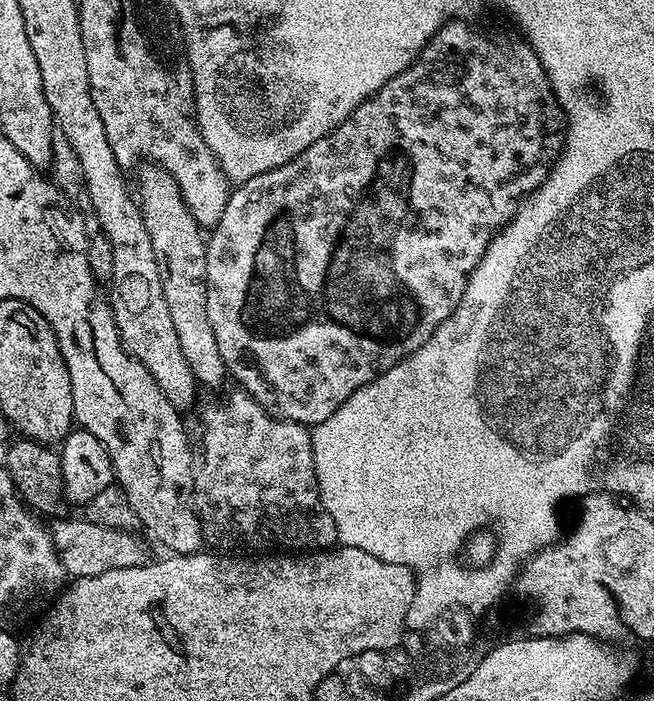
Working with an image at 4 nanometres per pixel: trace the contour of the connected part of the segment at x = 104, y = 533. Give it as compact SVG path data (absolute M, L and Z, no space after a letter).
M87 518L68 519L53 519L50 524L50 531L54 546L58 550L58 558L69 577L79 578L94 574L106 574L106 570L118 570L119 568L141 568L142 565L149 563L149 541L143 535L140 537L140 534L136 532L98 526Z

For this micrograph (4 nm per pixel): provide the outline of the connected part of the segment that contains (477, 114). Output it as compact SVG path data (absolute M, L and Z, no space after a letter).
M464 18L449 20L429 38L427 46L420 51L420 57L409 68L402 70L394 78L390 78L390 82L382 85L373 96L363 100L330 134L326 134L322 138L318 138L318 142L306 146L306 150L302 150L302 154L298 154L290 162L286 162L274 170L266 170L266 174L258 174L246 183L237 184L231 189L226 202L226 210L222 212L222 218L211 229L210 235L207 237L206 278L208 279L208 297L206 298L206 312L210 314L210 326L214 326L214 338L218 342L218 350L222 354L224 364L228 367L231 377L235 377L237 382L240 383L237 385L243 391L249 392L272 416L277 416L280 420L289 420L290 422L298 422L309 426L326 422L326 418L330 418L330 414L334 414L334 410L338 410L338 406L342 406L342 402L346 402L346 398L350 398L350 394L354 394L354 390L366 386L374 377L381 376L383 372L390 370L397 362L408 357L411 352L422 347L430 338L430 334L434 334L434 330L438 330L438 326L442 326L442 322L446 322L446 318L450 318L452 311L460 304L470 274L486 254L488 243L491 242L492 237L504 225L511 222L512 215L520 207L521 200L529 192L533 192L552 171L552 165L555 164L564 150L566 117L558 98L554 94L550 78L542 66L540 54L528 45L527 39L521 38L519 35L516 36L496 36L493 40L488 40L487 34L482 29L467 24Z

